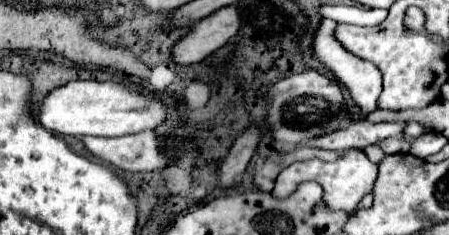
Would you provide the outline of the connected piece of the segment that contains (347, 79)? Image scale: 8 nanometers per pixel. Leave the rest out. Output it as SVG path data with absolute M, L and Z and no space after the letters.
M322 20L318 34L314 38L314 54L322 64L326 64L334 72L336 80L350 90L350 96L354 98L354 102L362 106L362 110L374 112L378 108L378 96L382 94L382 72L376 68L376 64L370 64L368 60L362 60L358 56L352 56L352 52L346 52L342 44L334 40L334 28L334 20Z

